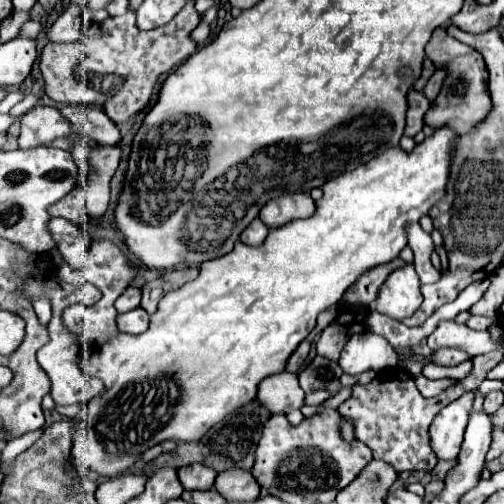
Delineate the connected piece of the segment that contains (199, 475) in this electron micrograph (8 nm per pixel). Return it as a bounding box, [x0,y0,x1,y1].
[179,462,217,490]

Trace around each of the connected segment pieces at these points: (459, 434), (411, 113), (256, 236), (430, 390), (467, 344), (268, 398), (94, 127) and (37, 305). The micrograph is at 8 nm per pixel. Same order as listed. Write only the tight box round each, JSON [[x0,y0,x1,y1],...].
[[429,394,473,460],[405,90,431,136],[241,218,269,246],[415,374,451,398],[427,320,497,356],[257,372,305,414],[61,106,121,146],[32,298,52,325]]

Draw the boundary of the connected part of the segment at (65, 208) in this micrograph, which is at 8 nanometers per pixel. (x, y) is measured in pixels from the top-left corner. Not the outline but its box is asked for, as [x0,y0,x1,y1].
[51,186,89,228]

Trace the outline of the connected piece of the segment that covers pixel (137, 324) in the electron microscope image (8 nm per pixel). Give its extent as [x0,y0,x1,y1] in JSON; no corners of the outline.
[117,308,149,334]

